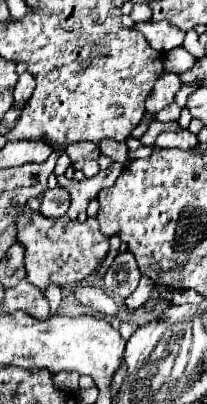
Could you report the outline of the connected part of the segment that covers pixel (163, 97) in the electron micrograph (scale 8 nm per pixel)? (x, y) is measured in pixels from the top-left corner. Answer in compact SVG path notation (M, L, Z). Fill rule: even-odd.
M165 72L159 82L153 88L153 94L149 94L149 102L147 102L147 110L151 114L161 112L165 106L169 106L177 94L177 90L181 88L181 76L173 74L173 72Z

